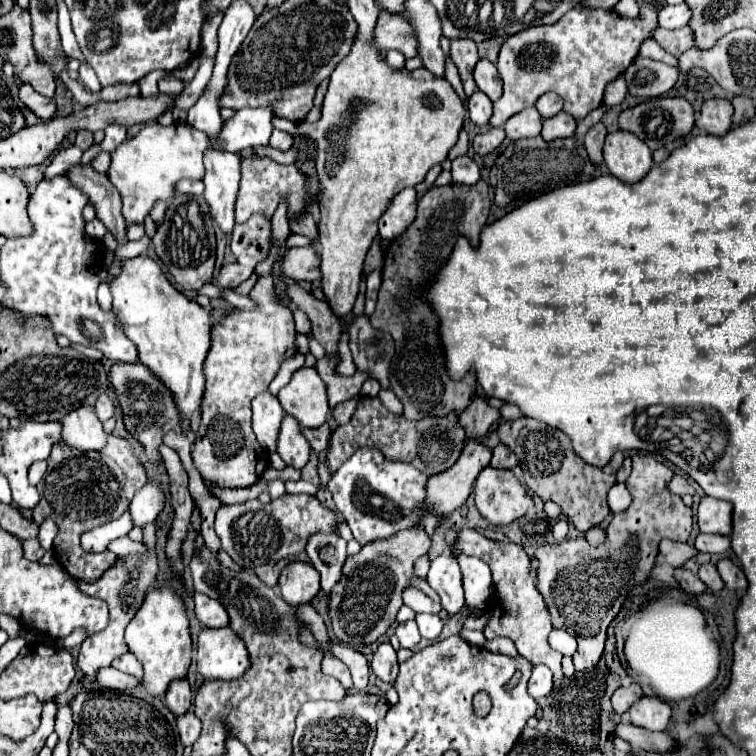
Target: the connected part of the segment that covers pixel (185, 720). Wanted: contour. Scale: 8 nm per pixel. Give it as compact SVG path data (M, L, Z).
M194 709L186 711L184 715L178 717L178 729L180 729L180 737L182 737L182 745L194 745L194 741L200 735L200 719L196 717Z

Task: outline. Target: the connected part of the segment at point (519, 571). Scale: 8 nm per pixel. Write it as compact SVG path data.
M460 529L456 541L452 543L452 551L456 555L476 555L482 561L486 561L492 571L492 583L496 589L494 597L498 601L498 607L490 609L488 623L482 629L484 637L486 639L494 639L500 635L510 637L516 643L516 649L522 657L526 657L532 665L538 665L538 663L548 665L550 671L554 673L554 681L556 683L562 681L564 677L560 667L562 655L558 651L552 651L548 645L548 633L552 631L550 613L540 591L536 589L536 576L530 573L530 557L526 555L526 551L516 543L492 541L480 535L476 529Z

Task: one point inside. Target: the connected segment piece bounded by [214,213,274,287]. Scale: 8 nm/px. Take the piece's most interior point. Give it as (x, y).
(251, 242)

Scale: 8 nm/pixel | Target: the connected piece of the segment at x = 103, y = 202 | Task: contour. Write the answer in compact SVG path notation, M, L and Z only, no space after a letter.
M72 167L66 173L74 183L78 183L86 195L90 195L90 203L96 207L96 217L108 227L108 231L116 237L120 245L128 243L126 237L126 221L122 215L122 201L116 187L106 179L106 175L96 173L92 167Z

